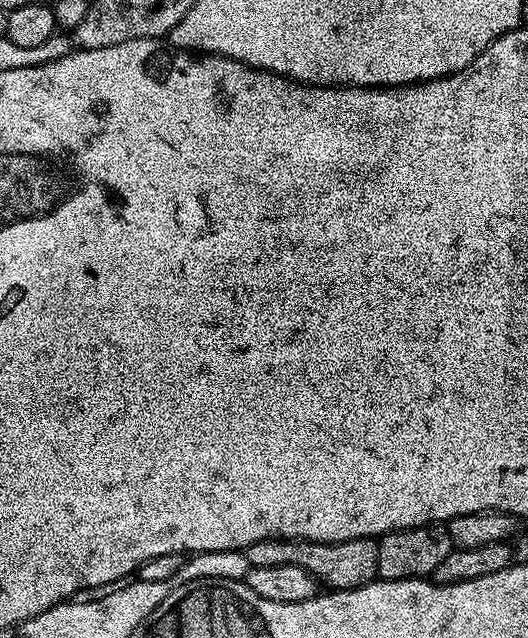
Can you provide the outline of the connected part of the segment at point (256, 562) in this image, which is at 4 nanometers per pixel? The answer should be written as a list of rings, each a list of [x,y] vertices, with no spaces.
[[[357,538],[349,542],[313,542],[312,540],[262,540],[247,547],[247,560],[252,568],[257,566],[299,566],[320,585],[336,592],[353,590],[371,583],[378,577],[377,550],[374,539]]]

